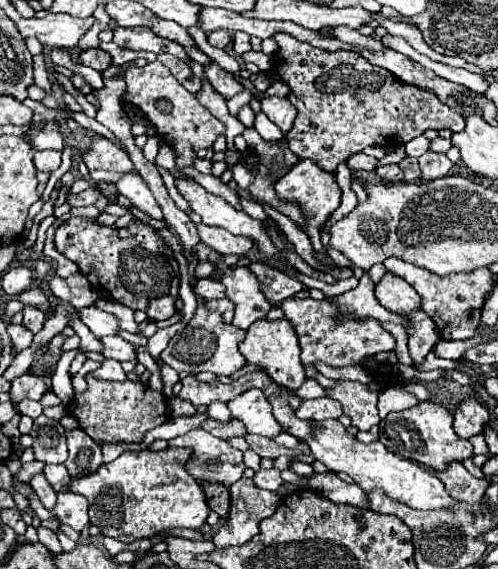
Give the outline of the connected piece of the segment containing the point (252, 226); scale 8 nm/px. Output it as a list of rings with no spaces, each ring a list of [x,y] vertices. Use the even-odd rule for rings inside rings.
[[[178,177],[178,179],[176,179],[176,187],[178,187],[178,191],[182,193],[182,197],[184,197],[186,201],[190,201],[192,211],[198,213],[198,215],[202,217],[202,223],[206,223],[206,225],[214,225],[214,227],[222,227],[222,229],[228,229],[232,235],[246,235],[246,237],[250,237],[250,239],[258,245],[260,253],[264,253],[266,257],[272,257],[272,259],[276,259],[276,261],[288,263],[288,261],[284,259],[282,251],[274,245],[274,241],[272,241],[268,229],[274,227],[274,229],[278,231],[278,235],[282,237],[282,241],[284,241],[284,245],[286,245],[288,251],[294,251],[294,245],[286,239],[286,235],[280,231],[278,223],[276,223],[272,217],[266,217],[264,221],[258,221],[258,219],[250,217],[246,211],[242,211],[242,209],[234,209],[226,199],[222,199],[222,197],[218,197],[218,195],[214,195],[214,193],[208,193],[208,191],[206,191],[202,185],[198,185],[196,181],[190,181],[190,179],[184,179],[184,177]]]

